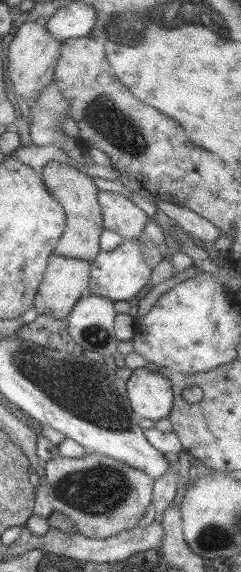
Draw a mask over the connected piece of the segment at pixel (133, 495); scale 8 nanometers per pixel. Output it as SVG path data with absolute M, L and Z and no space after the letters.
M87 452L83 458L65 458L61 455L46 462L46 475L39 481L36 491L34 514L48 518L53 511L61 511L69 515L78 526L79 532L87 538L104 539L118 530L130 529L138 524L144 508L152 498L154 480L142 470L133 468L124 462L105 456L102 453Z

